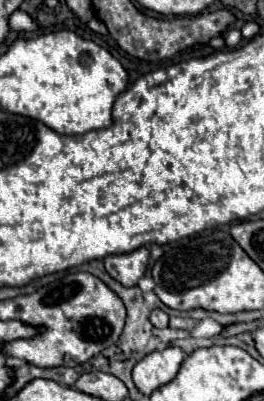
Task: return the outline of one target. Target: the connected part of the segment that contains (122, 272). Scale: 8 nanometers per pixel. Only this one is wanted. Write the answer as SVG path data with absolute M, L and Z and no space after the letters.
M138 247L138 249L130 251L130 253L104 257L104 265L106 265L106 271L108 271L108 275L112 279L122 283L124 287L132 287L144 275L148 259L150 259L148 249L146 247Z

